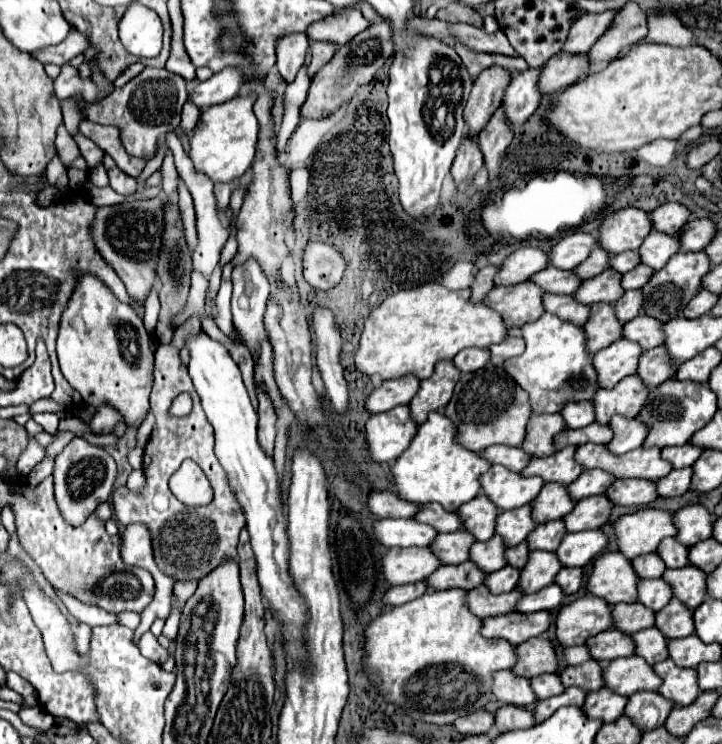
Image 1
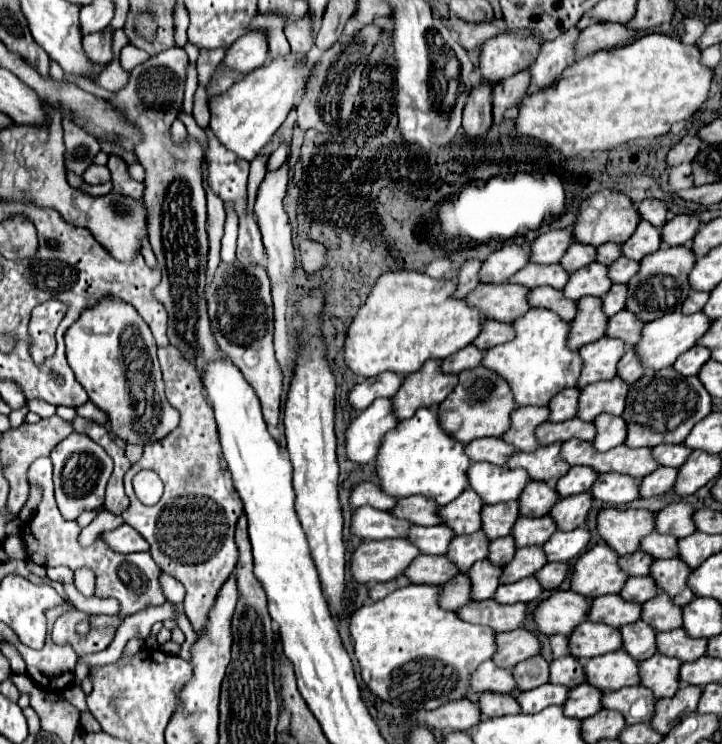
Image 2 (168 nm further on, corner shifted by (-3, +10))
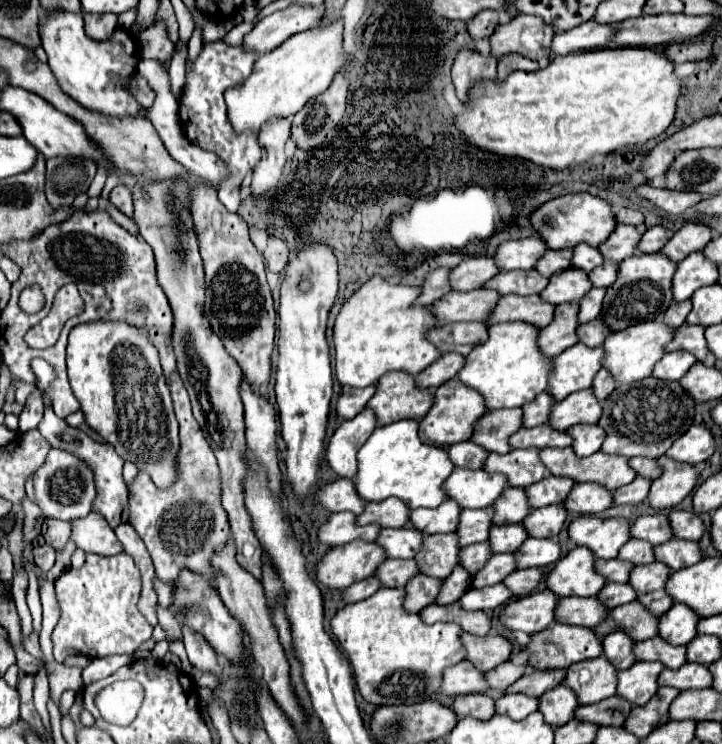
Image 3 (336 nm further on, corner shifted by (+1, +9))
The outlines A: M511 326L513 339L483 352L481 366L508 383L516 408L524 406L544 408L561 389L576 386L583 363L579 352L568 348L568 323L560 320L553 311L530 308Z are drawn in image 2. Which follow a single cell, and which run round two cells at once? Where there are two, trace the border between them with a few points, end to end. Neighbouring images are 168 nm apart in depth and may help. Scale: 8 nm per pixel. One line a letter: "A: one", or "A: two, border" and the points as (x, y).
A: one

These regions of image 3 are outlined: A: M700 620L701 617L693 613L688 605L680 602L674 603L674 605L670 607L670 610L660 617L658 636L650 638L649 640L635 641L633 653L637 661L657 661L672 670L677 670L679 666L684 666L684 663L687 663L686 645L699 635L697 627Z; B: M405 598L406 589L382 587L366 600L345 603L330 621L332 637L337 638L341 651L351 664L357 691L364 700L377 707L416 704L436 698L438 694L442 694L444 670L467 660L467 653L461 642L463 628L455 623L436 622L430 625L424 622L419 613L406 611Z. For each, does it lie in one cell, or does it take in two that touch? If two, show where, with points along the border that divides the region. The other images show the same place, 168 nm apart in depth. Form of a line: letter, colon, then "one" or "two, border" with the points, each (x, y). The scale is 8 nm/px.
A: two, border (658, 636), (660, 635), (670, 643), (685, 645)
B: one

